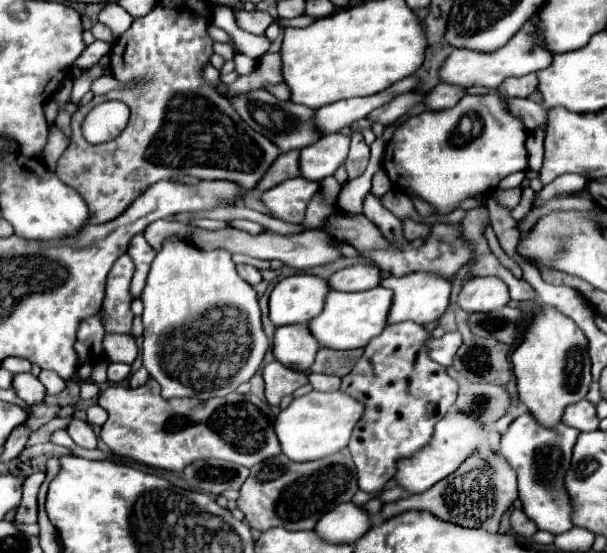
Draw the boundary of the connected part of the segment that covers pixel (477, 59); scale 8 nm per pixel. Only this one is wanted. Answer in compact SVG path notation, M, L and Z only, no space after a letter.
M527 22L503 48L495 50L493 54L477 54L473 50L453 50L449 58L443 62L439 70L439 78L445 84L455 84L461 88L469 86L483 86L483 88L499 88L501 82L509 76L525 76L529 72L543 70L543 66L549 66L553 52L541 48L535 38L535 28L531 22Z

